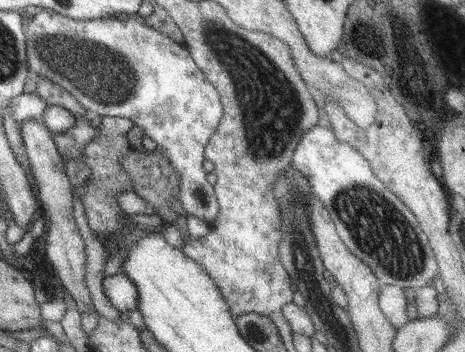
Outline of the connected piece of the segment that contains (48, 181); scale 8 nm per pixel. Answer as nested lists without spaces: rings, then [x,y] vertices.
[[[30,119],[21,123],[21,135],[27,150],[29,165],[34,171],[34,182],[38,187],[37,199],[40,200],[42,217],[46,219],[46,258],[54,268],[54,272],[63,287],[76,302],[80,313],[95,308],[86,278],[86,243],[80,234],[78,224],[74,220],[72,208],[73,187],[64,171],[64,161],[58,152],[56,143],[47,126],[41,120]]]

